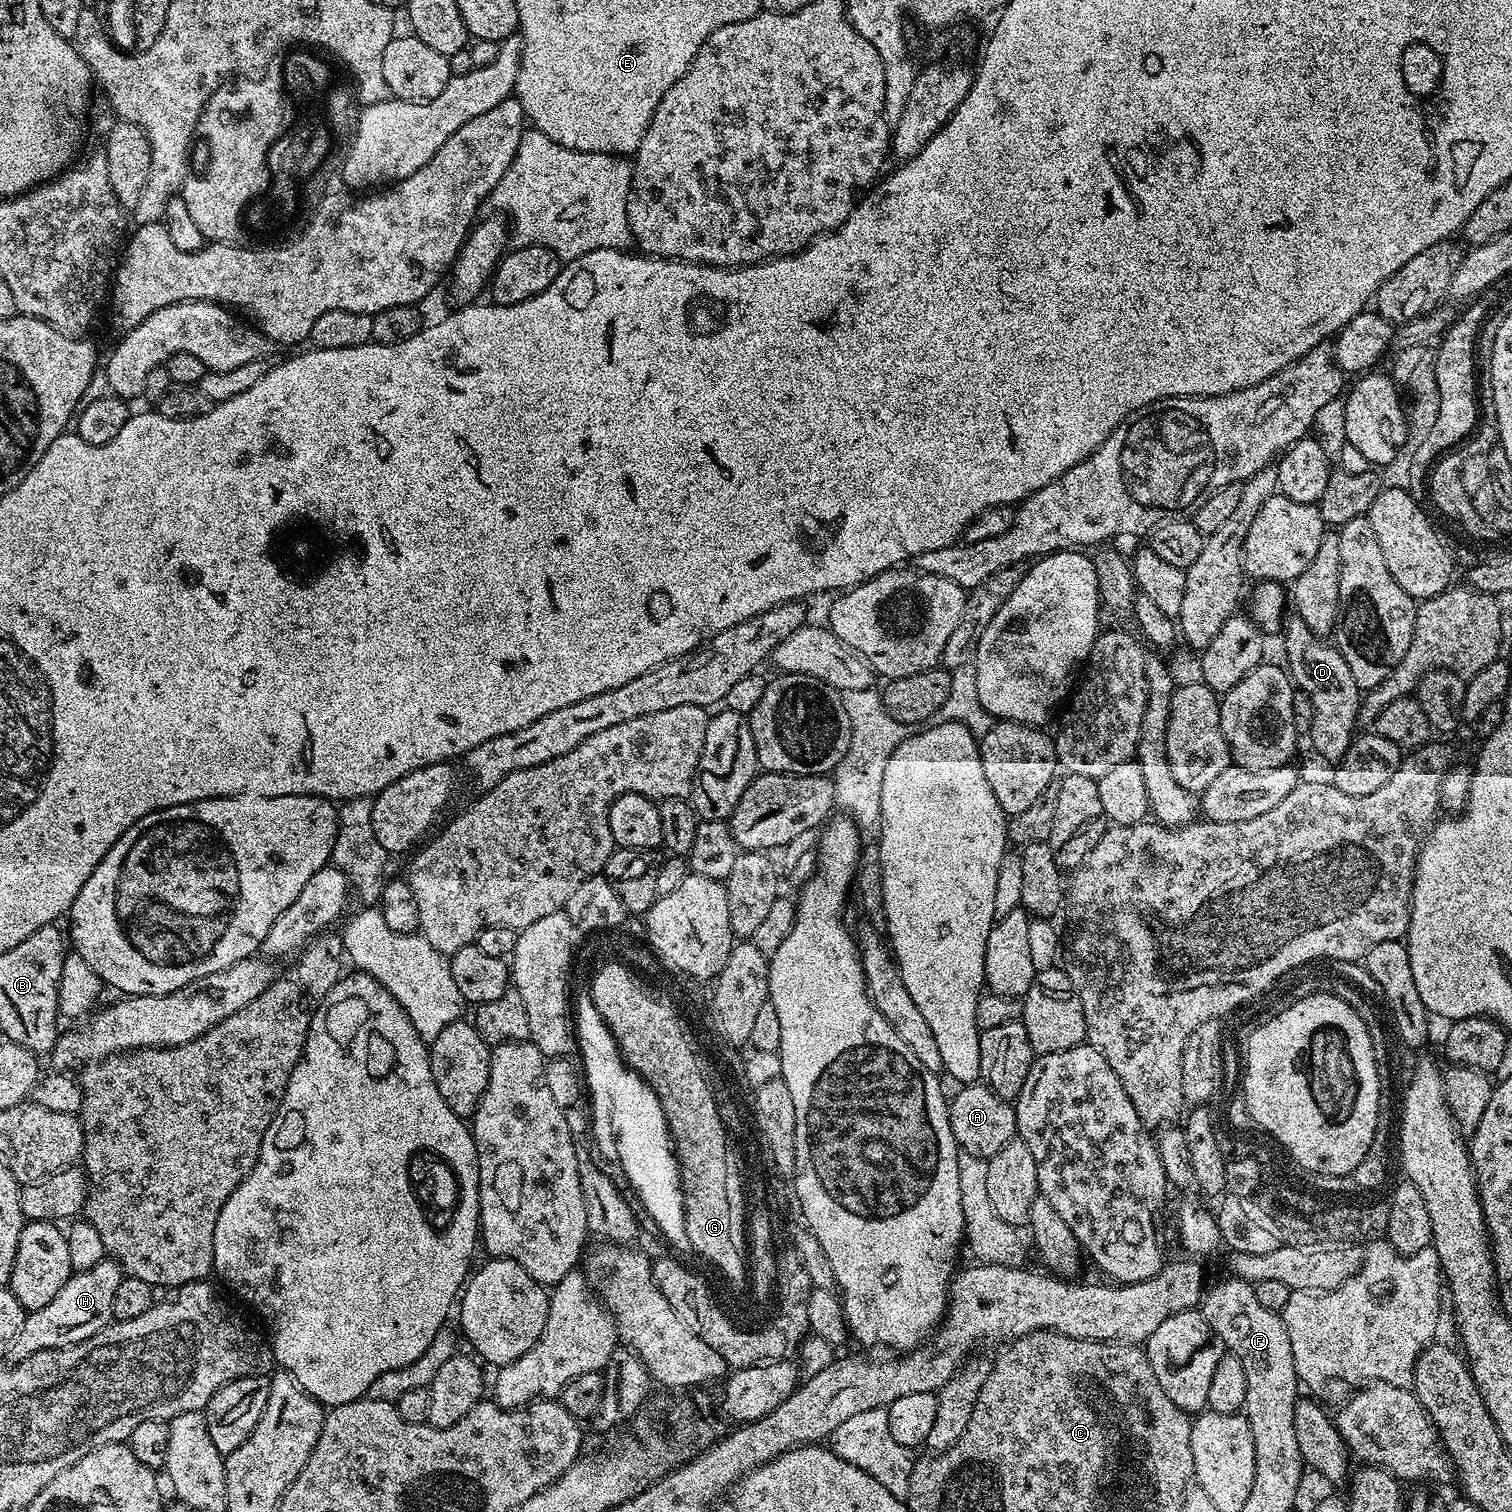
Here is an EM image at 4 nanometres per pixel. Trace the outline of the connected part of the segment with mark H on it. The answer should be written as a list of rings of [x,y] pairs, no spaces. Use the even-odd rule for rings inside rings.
[[[111,1258],[98,1262],[98,1266],[88,1272],[73,1272],[66,1286],[58,1290],[54,1302],[46,1302],[46,1306],[25,1315],[22,1330],[18,1330],[18,1334],[14,1334],[14,1342],[10,1342],[7,1359],[17,1364],[35,1352],[65,1348],[98,1334],[112,1320],[114,1293],[121,1278],[122,1269]]]

